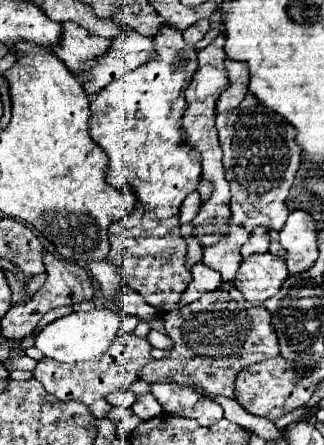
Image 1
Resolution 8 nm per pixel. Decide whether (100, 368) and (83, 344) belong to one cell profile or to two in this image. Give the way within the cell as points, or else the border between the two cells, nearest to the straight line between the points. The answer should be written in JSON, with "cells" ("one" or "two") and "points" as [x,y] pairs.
{"cells":"two","points":[[45,358],[57,360],[61,363],[76,363],[100,358],[119,335]]}

